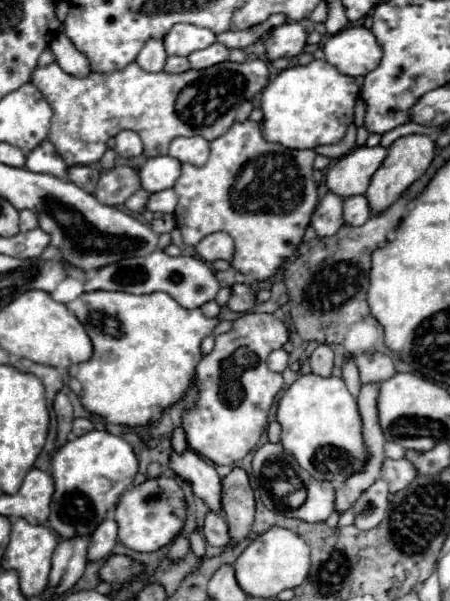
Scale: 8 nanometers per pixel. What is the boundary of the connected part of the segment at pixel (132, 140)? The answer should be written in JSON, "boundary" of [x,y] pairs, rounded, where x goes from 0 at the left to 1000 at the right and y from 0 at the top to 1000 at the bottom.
{"boundary":[[[273,216],[256,226],[256,253],[273,263],[296,263],[309,260],[318,253],[318,236],[313,230],[291,220],[291,216]]]}

